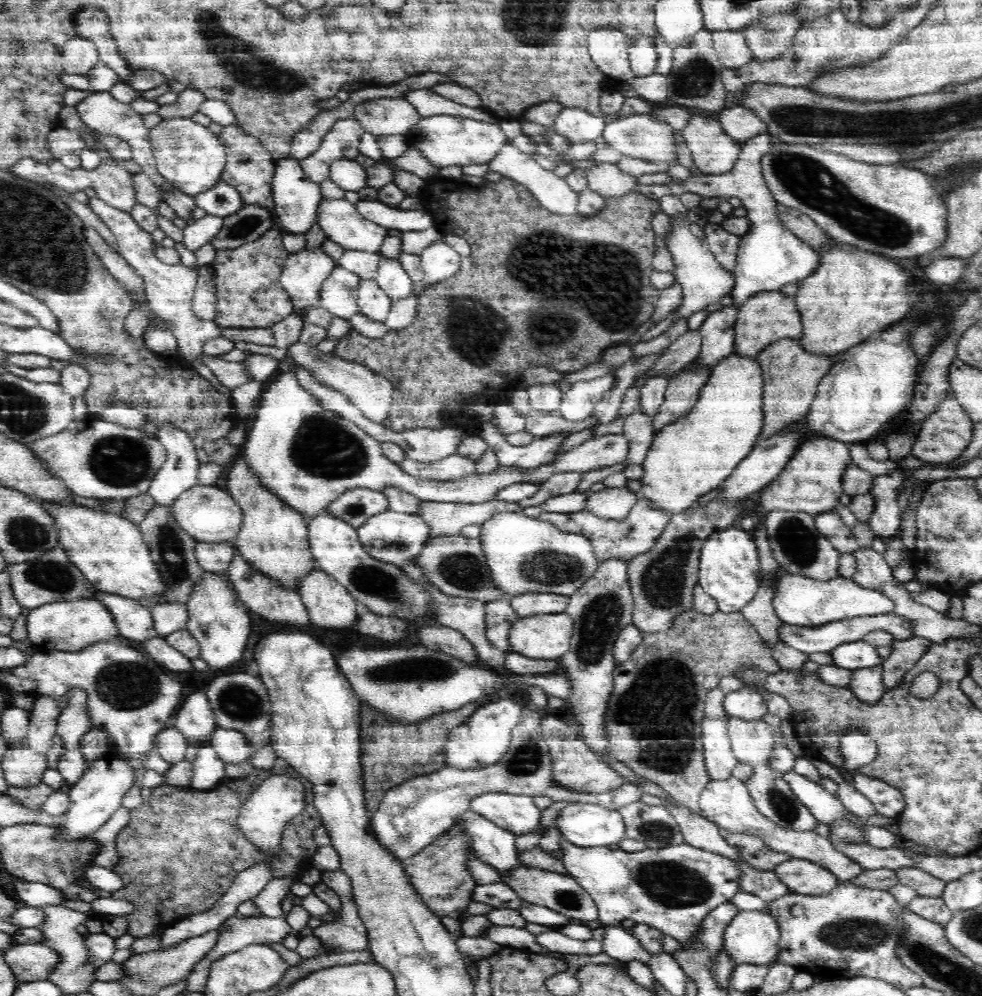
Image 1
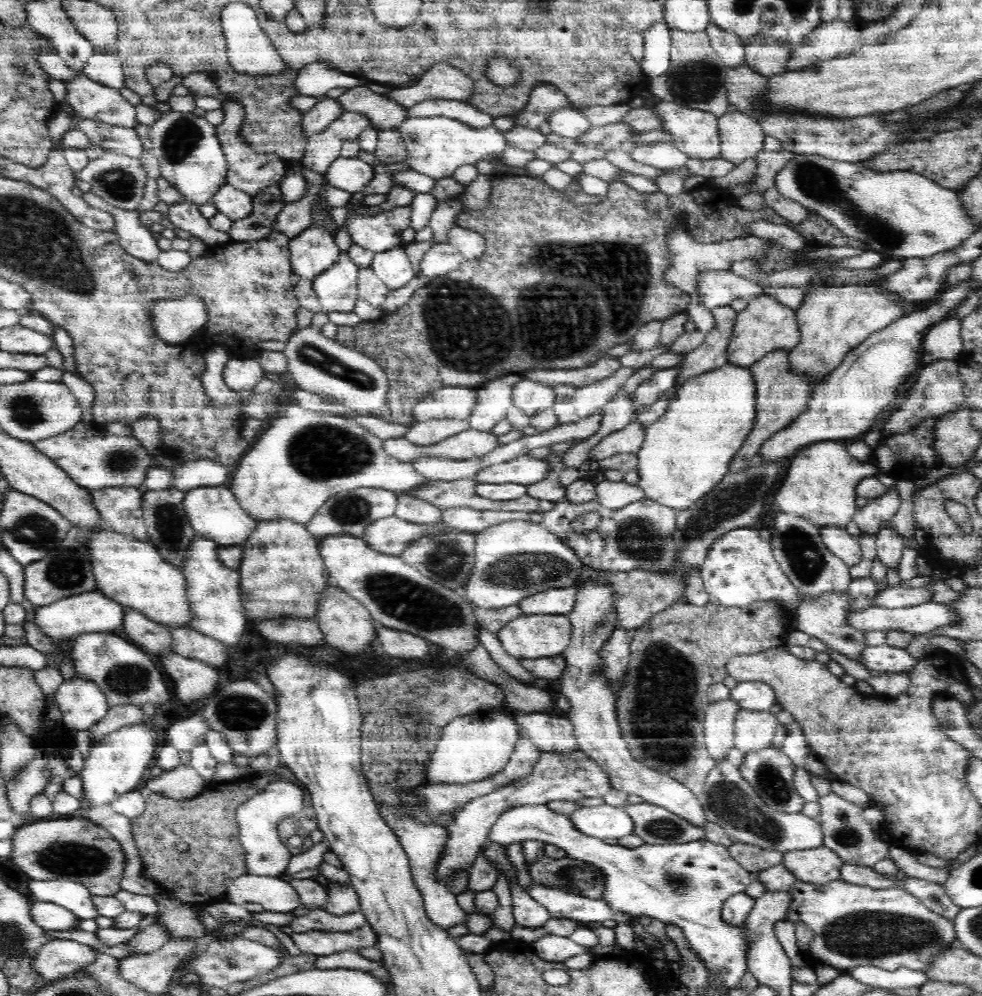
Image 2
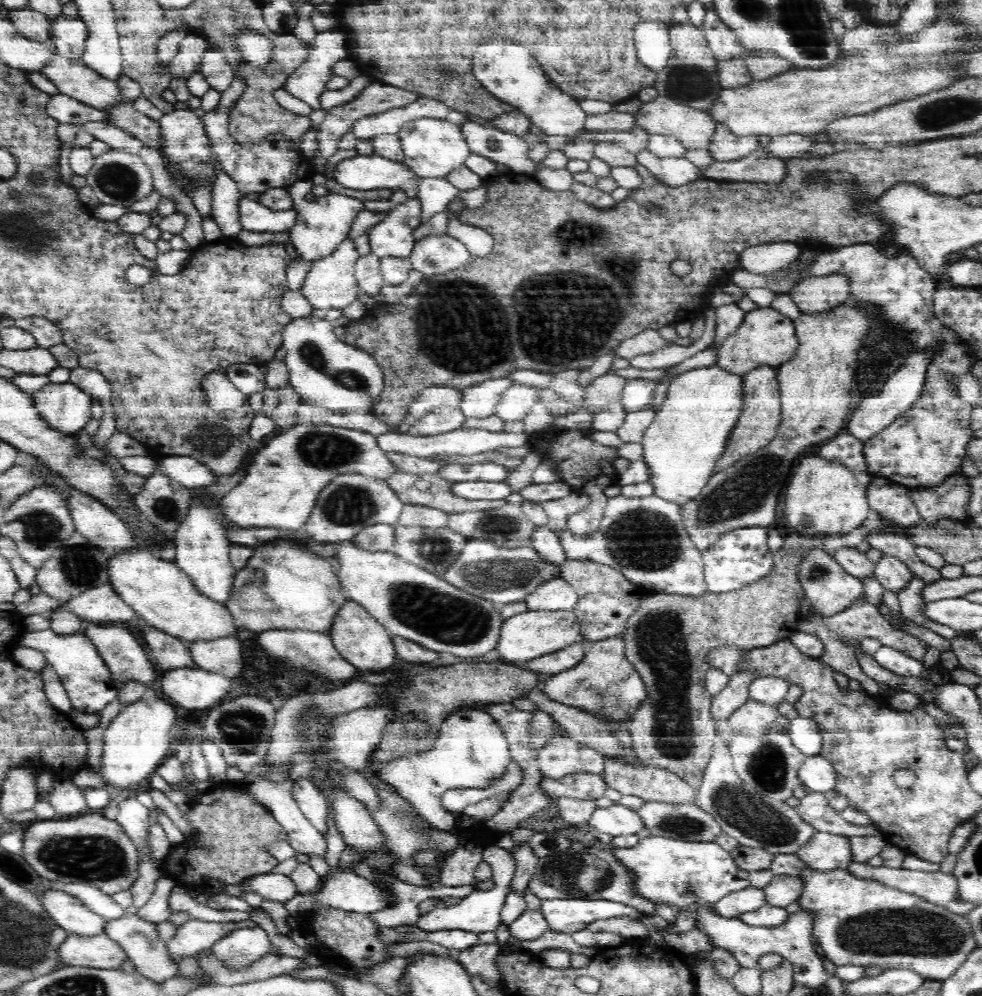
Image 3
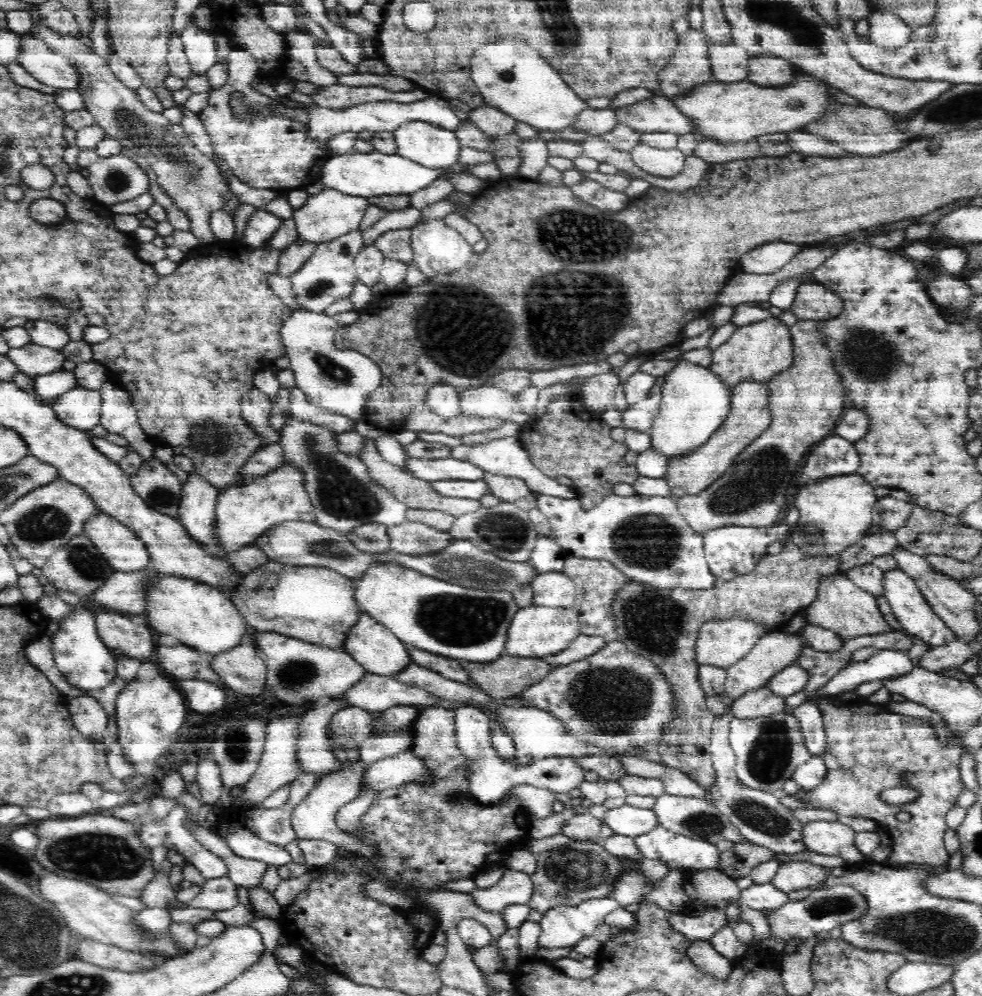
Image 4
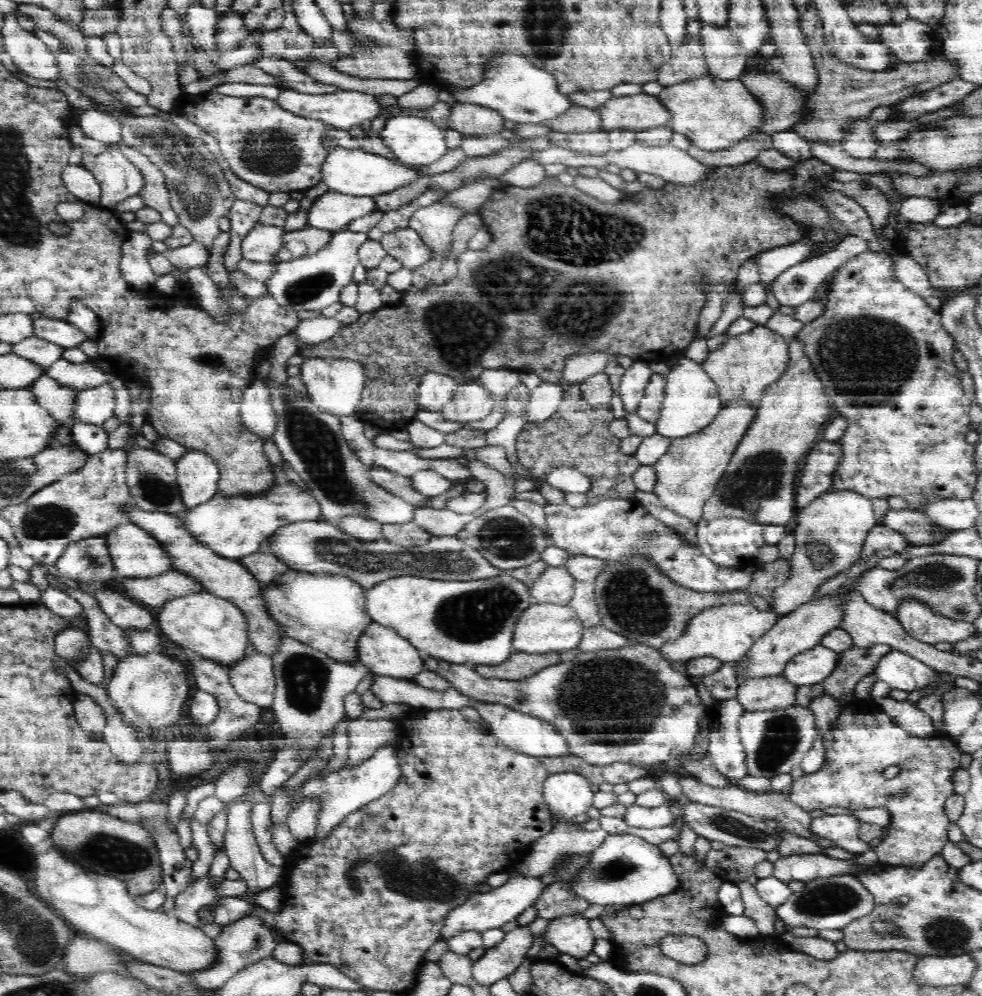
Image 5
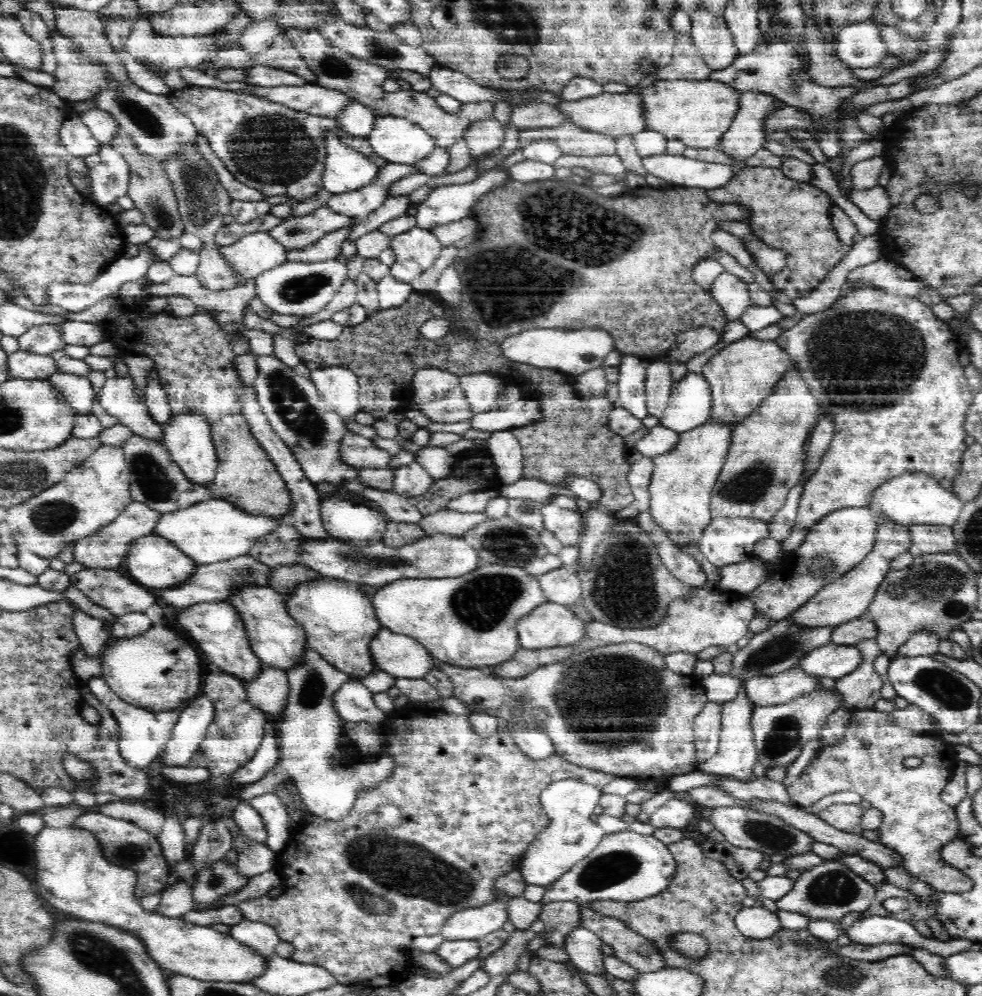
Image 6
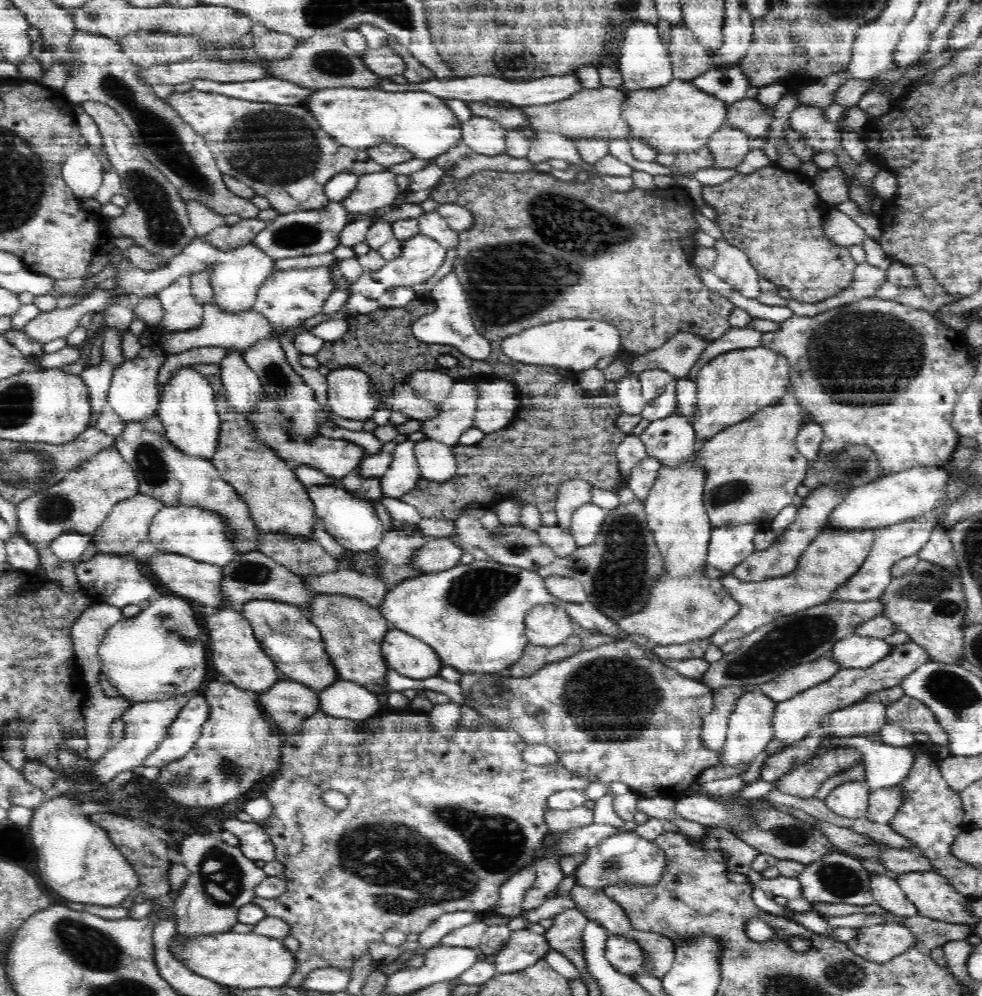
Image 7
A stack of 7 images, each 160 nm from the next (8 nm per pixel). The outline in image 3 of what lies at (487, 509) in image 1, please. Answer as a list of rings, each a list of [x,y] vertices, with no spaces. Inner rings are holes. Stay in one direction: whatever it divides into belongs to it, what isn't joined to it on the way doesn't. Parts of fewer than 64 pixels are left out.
[[[511,503],[493,511],[450,513],[447,527],[470,539],[490,539],[504,547],[525,543],[535,529],[521,505]]]

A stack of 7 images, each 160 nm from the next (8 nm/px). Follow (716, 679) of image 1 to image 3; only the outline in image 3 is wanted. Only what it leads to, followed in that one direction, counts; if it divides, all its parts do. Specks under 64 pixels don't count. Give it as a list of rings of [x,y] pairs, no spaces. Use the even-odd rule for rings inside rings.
[[[870,512],[860,527],[846,535],[810,539],[792,531],[784,538],[782,548],[773,553],[772,572],[740,590],[706,592],[702,596],[644,592],[620,635],[625,644],[626,659],[641,674],[650,692],[647,702],[641,704],[629,724],[631,749],[639,760],[678,775],[698,790],[712,756],[714,738],[718,736],[710,715],[713,697],[705,688],[707,671],[712,668],[706,660],[708,650],[724,644],[754,650],[788,639],[796,632],[801,619],[799,604],[806,597],[798,582],[799,560],[814,547],[833,556],[842,547],[855,547],[867,540],[870,531],[888,528]]]

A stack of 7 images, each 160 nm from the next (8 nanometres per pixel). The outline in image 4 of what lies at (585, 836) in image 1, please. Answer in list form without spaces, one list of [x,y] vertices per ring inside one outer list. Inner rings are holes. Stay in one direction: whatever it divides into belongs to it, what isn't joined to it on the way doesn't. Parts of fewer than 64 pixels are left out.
[[[626,804],[608,809],[602,820],[612,832],[635,838],[650,832],[658,825],[657,816],[652,809],[640,809]]]

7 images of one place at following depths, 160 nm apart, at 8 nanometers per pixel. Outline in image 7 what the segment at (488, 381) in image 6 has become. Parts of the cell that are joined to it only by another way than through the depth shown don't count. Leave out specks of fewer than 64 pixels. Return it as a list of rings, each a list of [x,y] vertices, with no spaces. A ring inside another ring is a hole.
[[[472,380],[468,382],[457,382],[453,384],[451,393],[447,399],[441,403],[440,412],[430,418],[422,420],[422,433],[426,438],[434,439],[452,448],[460,444],[461,434],[474,424],[474,414],[476,414],[476,400],[478,400],[478,385]]]

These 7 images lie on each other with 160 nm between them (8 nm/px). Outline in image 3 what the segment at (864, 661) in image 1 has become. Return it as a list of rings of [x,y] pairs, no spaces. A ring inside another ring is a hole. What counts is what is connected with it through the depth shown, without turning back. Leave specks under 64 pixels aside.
[[[880,646],[873,658],[877,664],[892,673],[898,674],[898,676],[922,677],[928,674],[928,669],[924,667],[922,661],[918,662],[918,660],[908,657],[904,652],[888,646]]]

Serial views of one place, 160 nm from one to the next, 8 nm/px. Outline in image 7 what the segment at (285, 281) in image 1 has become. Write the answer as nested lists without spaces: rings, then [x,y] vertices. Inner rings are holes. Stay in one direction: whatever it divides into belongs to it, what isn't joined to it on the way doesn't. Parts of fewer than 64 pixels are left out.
[[[387,168],[383,172],[360,175],[358,187],[341,204],[347,213],[369,213],[393,205],[394,200],[400,194],[401,191],[397,186],[397,175]]]

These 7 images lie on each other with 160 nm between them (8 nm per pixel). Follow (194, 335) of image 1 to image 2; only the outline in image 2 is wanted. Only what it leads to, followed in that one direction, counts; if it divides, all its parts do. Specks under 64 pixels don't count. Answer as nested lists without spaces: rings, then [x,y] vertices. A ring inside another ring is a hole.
[[[92,192],[84,193],[82,198],[88,205],[92,206],[92,208],[106,211],[106,213],[110,213],[110,215],[114,217],[114,232],[117,232],[118,241],[121,242],[122,249],[126,250],[126,253],[130,253],[130,256],[136,256],[144,261],[149,261],[150,264],[157,263],[158,255],[162,251],[157,245],[157,239],[153,233],[140,221],[141,212],[138,209],[136,211],[128,211],[114,208]]]

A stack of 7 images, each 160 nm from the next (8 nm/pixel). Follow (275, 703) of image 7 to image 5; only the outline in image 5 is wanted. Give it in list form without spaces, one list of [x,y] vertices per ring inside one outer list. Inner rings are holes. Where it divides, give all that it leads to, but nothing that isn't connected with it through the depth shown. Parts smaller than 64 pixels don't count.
[[[249,648],[242,660],[228,668],[230,681],[243,700],[263,709],[271,708],[276,690],[272,658]]]

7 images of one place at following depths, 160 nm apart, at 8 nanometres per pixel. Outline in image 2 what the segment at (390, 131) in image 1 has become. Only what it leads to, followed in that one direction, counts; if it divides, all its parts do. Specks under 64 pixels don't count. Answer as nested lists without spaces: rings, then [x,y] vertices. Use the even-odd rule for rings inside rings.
[[[363,79],[360,86],[347,89],[336,101],[344,110],[365,116],[372,127],[376,126],[380,130],[396,130],[409,117],[406,107],[372,92],[368,82]]]

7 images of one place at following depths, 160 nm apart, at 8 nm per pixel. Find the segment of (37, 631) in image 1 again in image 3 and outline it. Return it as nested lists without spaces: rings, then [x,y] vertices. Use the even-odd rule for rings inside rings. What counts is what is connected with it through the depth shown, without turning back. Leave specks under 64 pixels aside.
[[[109,582],[85,590],[59,607],[74,612],[84,624],[119,623],[139,618],[134,608],[113,591]]]

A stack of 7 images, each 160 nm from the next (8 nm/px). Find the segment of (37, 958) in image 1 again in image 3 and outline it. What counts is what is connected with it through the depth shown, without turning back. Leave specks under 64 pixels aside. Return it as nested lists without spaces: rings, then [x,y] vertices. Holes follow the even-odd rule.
[[[72,933],[59,950],[60,966],[117,969],[128,962],[128,958],[125,949],[105,935],[80,936]]]

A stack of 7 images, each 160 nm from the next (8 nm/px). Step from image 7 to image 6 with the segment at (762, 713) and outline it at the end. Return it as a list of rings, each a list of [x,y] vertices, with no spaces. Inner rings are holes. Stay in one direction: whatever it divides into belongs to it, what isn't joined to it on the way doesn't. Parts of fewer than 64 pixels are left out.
[[[746,684],[740,685],[738,696],[722,705],[722,730],[720,730],[718,752],[698,764],[697,769],[722,777],[733,777],[740,781],[751,781],[754,778],[757,747],[753,739],[753,714],[756,708],[756,704],[747,696]]]

